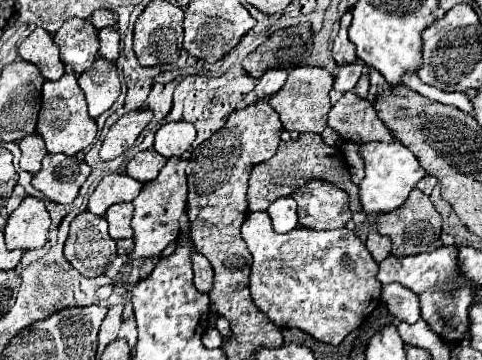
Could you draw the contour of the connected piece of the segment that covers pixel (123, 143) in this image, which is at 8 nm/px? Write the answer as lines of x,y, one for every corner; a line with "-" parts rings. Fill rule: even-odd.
135,110
129,114
123,114
107,132
103,146
101,146
101,160
113,160
121,156
125,150
133,146
133,142
139,138
141,130
151,122
151,110

